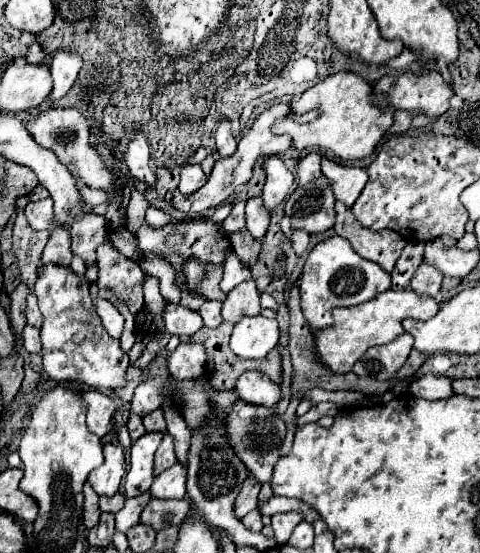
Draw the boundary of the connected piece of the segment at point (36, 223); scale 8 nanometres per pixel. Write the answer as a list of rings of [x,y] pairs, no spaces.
[[[49,197],[41,201],[29,201],[25,207],[25,217],[33,229],[49,229],[53,219],[53,201]]]

